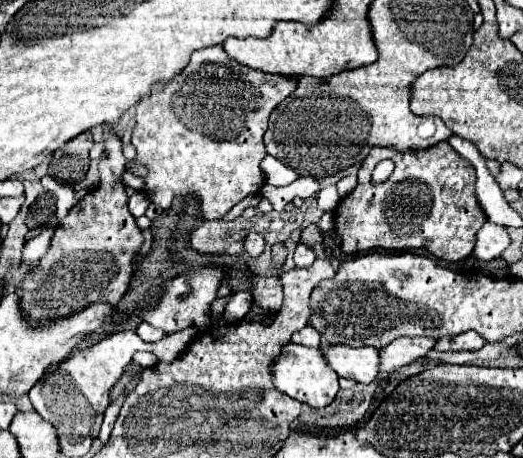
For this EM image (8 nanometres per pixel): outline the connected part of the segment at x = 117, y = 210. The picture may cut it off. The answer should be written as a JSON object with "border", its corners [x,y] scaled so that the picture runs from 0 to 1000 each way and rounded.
{"border":[[[199,273],[195,286],[203,330],[187,356],[195,395],[191,408],[176,421],[164,421],[115,483],[92,552],[42,614],[46,640],[38,644],[38,653],[57,705],[134,688],[138,679],[157,675],[180,657],[226,662],[249,627],[256,596],[252,566],[275,517],[260,491],[260,478],[241,452],[245,426],[237,421],[237,404],[229,400],[241,360],[241,347],[233,338],[233,308],[210,273]]]}

